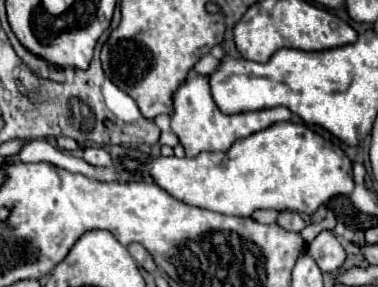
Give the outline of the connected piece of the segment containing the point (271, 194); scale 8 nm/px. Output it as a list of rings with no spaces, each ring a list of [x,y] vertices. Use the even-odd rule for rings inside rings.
[[[277,122],[257,134],[237,140],[227,152],[201,152],[195,158],[161,156],[147,164],[125,158],[121,168],[143,168],[151,172],[155,184],[171,196],[199,208],[233,216],[251,216],[257,208],[311,214],[333,196],[349,196],[355,186],[347,154],[331,140],[295,122]]]

